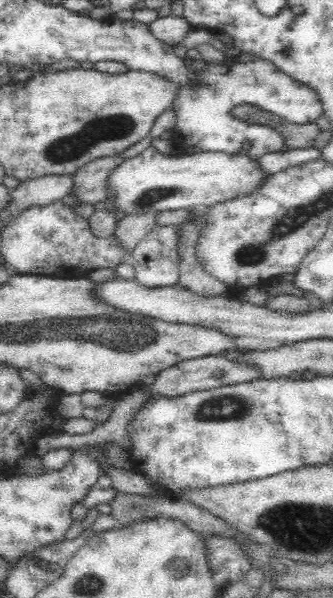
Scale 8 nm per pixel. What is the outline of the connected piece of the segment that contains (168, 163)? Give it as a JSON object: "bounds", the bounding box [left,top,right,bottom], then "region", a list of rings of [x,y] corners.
{"bounds":[105,146,270,216],"region":[[[149,146],[142,153],[127,158],[122,165],[118,165],[118,168],[110,173],[105,186],[109,189],[107,197],[112,201],[112,207],[117,213],[126,216],[142,213],[142,211],[176,211],[176,209],[214,206],[217,203],[252,193],[264,180],[267,180],[268,176],[270,175],[260,168],[259,160],[252,160],[252,157],[248,157],[243,152],[232,155],[206,151],[192,153],[192,155],[172,156],[162,154],[156,148]]]}

